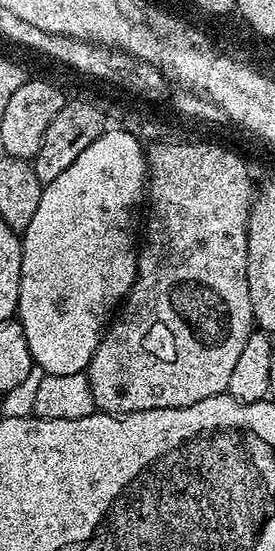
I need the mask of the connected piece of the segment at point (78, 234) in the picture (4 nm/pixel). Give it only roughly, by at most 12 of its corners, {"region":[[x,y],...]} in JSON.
{"region":[[104,133],[22,235],[18,320],[87,371],[136,279],[139,137]]}

